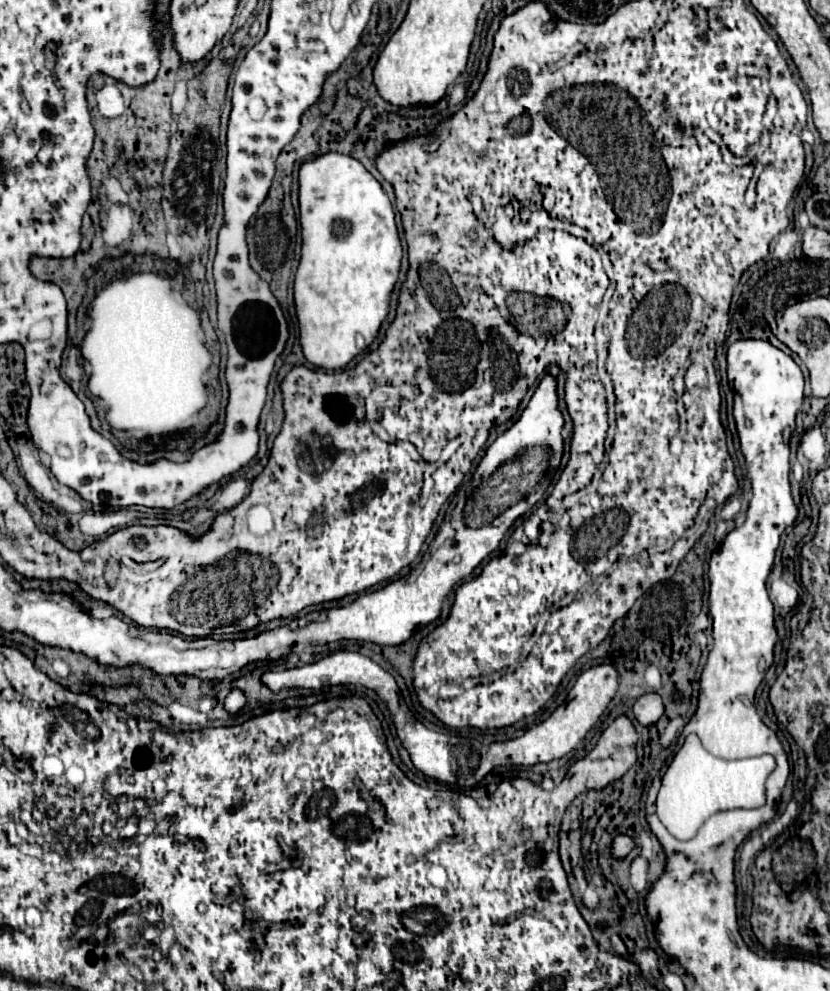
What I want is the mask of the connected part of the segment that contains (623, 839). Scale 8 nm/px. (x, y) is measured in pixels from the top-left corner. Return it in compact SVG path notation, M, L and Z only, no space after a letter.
M617 836L613 842L613 856L623 858L633 850L633 840L629 836Z

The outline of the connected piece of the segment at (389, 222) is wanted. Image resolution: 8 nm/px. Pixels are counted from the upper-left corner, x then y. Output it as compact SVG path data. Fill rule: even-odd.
M327 152L303 162L299 168L299 222L303 248L293 282L299 342L303 356L311 364L339 370L373 342L387 316L389 296L401 266L401 240L395 226L395 214L381 184L359 160L339 152Z

